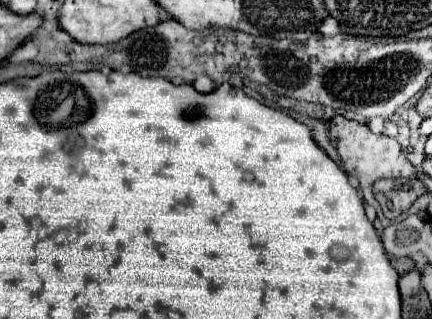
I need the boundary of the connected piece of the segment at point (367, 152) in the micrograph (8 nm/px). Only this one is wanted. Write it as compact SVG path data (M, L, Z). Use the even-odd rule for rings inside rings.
M334 115L330 119L328 133L330 133L330 139L336 141L336 151L344 163L344 169L348 171L348 175L358 179L366 203L370 203L370 189L372 189L372 183L376 179L382 179L382 177L386 177L386 179L390 179L390 177L416 177L412 163L406 159L404 151L400 149L400 143L392 137L374 135L368 129L368 125L364 125L364 123L344 119L342 115Z

